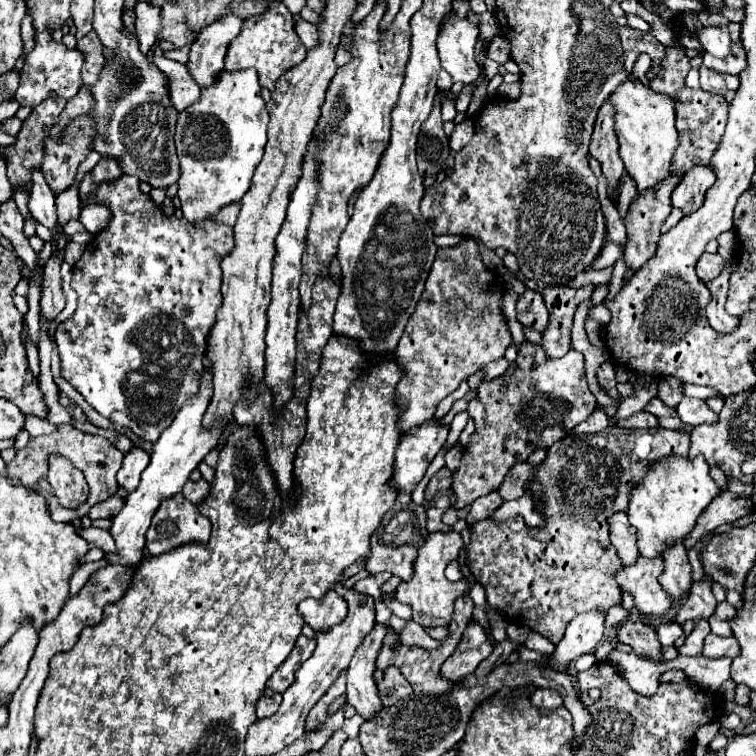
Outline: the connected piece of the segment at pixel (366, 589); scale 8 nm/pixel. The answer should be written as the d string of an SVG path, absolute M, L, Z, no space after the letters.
M382 572L382 574L368 576L368 578L364 578L364 580L358 580L354 586L356 586L356 590L360 590L362 594L368 594L368 596L372 596L374 600L378 600L378 598L382 596L380 586L382 586L388 578L392 578L392 574L390 574L390 572Z

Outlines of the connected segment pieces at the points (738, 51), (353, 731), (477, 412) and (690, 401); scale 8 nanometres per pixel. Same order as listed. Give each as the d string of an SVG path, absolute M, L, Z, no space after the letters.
M732 44L732 52L726 58L716 58L712 54L704 54L702 58L704 58L706 68L716 70L716 72L726 72L726 74L740 74L748 66L740 44Z
M355 714L353 717L345 719L342 730L349 738L356 738L358 737L360 726L364 721L359 714Z
M470 400L468 414L470 414L470 418L474 418L476 428L484 428L484 404L480 404L478 400Z
M682 398L682 402L676 406L676 412L684 424L700 426L700 424L716 424L716 412L704 402L696 398Z

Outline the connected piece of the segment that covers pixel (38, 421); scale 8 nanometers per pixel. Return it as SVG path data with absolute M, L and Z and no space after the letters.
M28 414L26 416L26 430L30 432L30 436L34 438L34 436L40 436L40 434L50 434L52 430L56 430L57 425L50 424L48 420L44 420L44 418L38 418L38 416L32 416L32 414Z

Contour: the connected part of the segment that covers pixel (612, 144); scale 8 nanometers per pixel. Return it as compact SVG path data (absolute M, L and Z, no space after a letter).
M604 100L594 124L590 156L600 160L602 174L608 178L608 184L616 184L620 180L620 174L624 174L624 164L620 160L618 146L620 144L616 140L616 130L612 124L612 102Z

